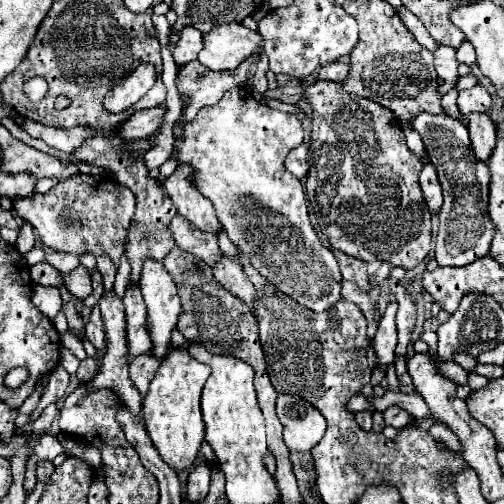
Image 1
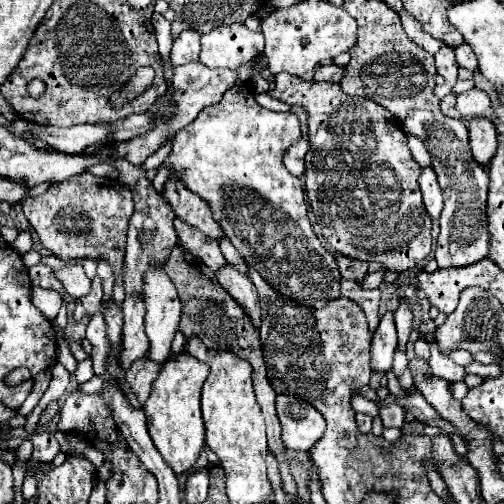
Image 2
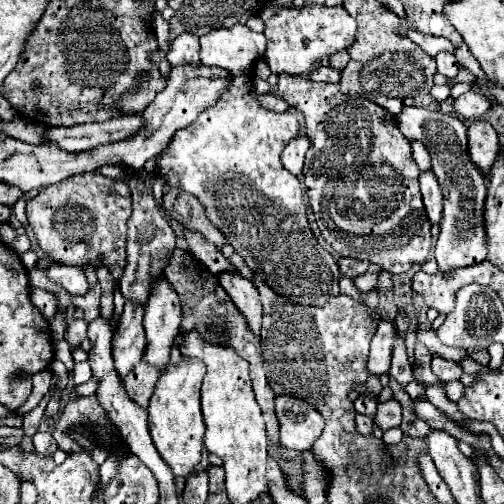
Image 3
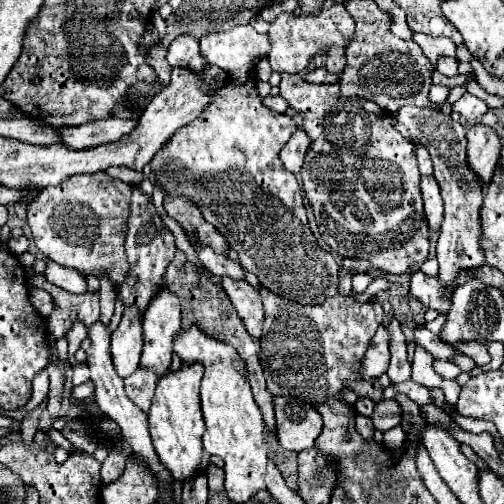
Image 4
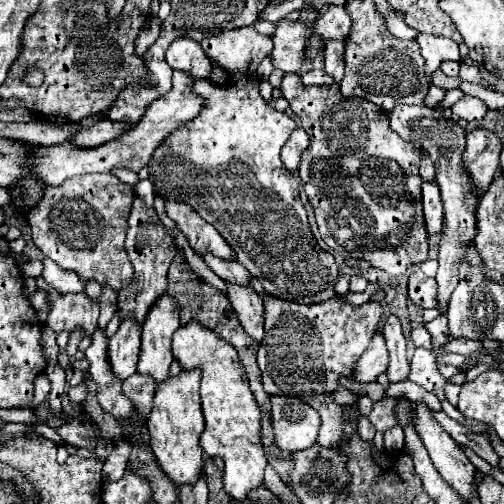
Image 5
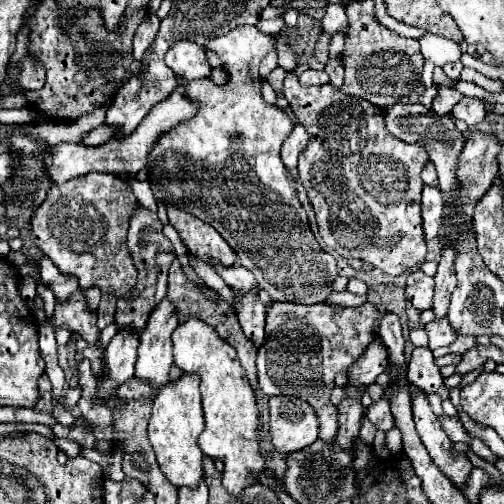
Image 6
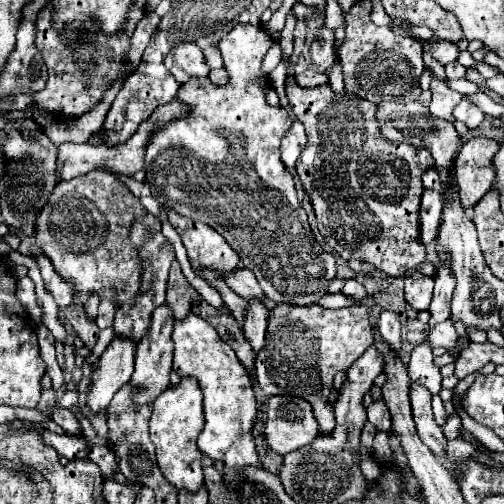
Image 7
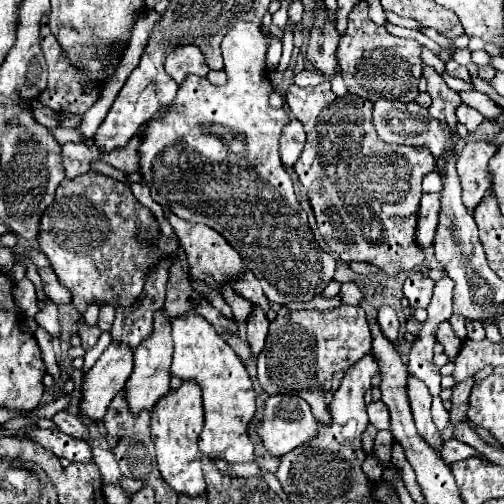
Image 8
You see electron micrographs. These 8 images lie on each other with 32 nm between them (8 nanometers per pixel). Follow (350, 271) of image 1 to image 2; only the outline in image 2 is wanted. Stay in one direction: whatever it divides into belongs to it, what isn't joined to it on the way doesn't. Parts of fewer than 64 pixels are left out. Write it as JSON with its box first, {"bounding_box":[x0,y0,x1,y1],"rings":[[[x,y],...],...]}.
{"bounding_box":[336,254,368,280],"rings":[[[336,254],[336,260],[338,260],[338,268],[342,278],[362,280],[366,276],[366,272],[368,272],[368,262],[348,258],[342,256],[342,254]]]}

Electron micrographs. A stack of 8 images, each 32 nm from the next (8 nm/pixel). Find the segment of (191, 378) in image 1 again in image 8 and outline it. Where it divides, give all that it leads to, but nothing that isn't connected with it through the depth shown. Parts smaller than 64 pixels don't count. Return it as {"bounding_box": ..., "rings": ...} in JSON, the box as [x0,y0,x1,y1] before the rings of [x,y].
{"bounding_box":[152,382,206,496],"rings":[[[182,382],[178,390],[160,398],[152,410],[152,442],[156,446],[156,462],[166,484],[184,496],[202,496],[206,492],[204,474],[200,468],[202,452],[198,448],[198,434],[204,424],[202,394],[196,382]]]}

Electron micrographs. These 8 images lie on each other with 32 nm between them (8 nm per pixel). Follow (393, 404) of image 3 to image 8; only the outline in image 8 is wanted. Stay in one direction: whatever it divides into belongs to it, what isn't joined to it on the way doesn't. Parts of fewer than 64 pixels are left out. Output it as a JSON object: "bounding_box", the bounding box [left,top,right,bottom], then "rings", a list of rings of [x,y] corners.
{"bounding_box":[366,402,388,430],"rings":[[[370,402],[366,408],[368,408],[370,424],[374,424],[378,430],[386,430],[388,428],[388,408],[384,408],[384,402]]]}

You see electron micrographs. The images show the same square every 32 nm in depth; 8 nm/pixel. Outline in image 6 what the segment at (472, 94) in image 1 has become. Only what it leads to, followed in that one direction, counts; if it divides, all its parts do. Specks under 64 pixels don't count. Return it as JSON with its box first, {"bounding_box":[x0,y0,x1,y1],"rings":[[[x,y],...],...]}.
{"bounding_box":[452,96,486,128],"rings":[[[464,96],[464,98],[456,104],[456,108],[452,110],[452,116],[454,116],[456,120],[464,120],[464,122],[468,124],[468,128],[472,128],[472,126],[476,126],[476,124],[480,124],[480,122],[484,120],[486,112],[484,112],[484,106],[482,106],[476,98]]]}

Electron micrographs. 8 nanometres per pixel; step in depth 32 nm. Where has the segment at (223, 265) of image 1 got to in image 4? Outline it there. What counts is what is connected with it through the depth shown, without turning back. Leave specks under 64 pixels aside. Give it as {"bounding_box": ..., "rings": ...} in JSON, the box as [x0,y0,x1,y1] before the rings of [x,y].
{"bounding_box":[222,278,264,338],"rings":[[[222,278],[224,292],[228,294],[232,306],[236,308],[240,320],[246,326],[246,332],[254,338],[262,336],[262,320],[264,320],[264,310],[262,310],[262,300],[258,290],[254,290],[248,282],[244,280],[230,280]]]}

